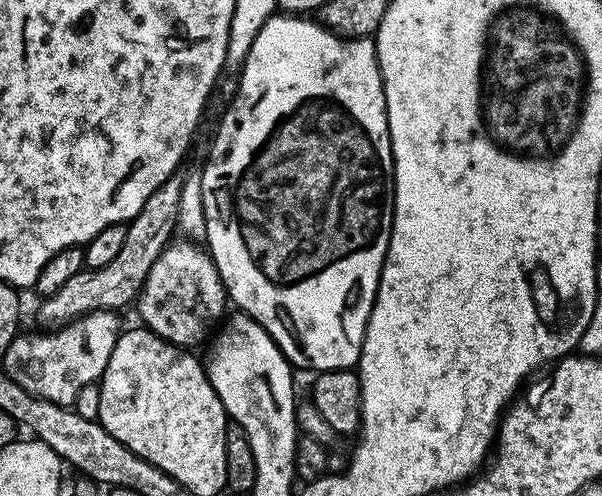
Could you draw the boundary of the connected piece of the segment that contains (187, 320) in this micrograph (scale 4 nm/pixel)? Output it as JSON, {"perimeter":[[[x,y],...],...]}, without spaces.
{"perimeter":[[[180,237],[169,243],[158,261],[150,265],[150,273],[140,290],[134,310],[140,314],[139,322],[167,343],[196,349],[204,338],[207,340],[217,330],[218,324],[225,318],[224,303],[224,282],[212,256],[199,242]]]}

